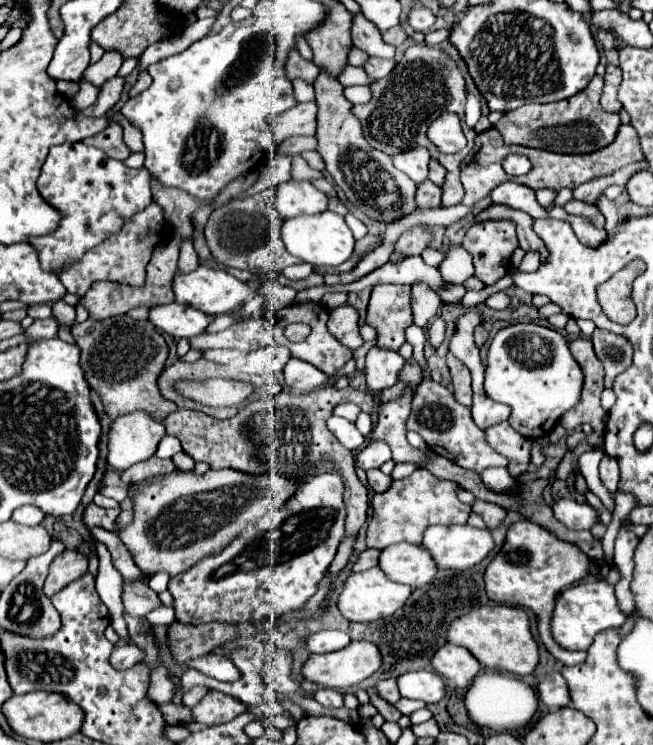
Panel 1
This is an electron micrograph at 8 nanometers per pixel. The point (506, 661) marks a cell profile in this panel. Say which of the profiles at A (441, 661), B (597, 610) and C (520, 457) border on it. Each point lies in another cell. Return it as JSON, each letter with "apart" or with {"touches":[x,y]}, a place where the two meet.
{"A":{"touches":[469,651]},"B":"apart","C":"apart"}

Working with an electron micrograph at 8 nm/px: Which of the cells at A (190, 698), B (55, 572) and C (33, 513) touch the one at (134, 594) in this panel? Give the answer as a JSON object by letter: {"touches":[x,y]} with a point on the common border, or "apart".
{"A":"apart","B":"apart","C":"apart"}

